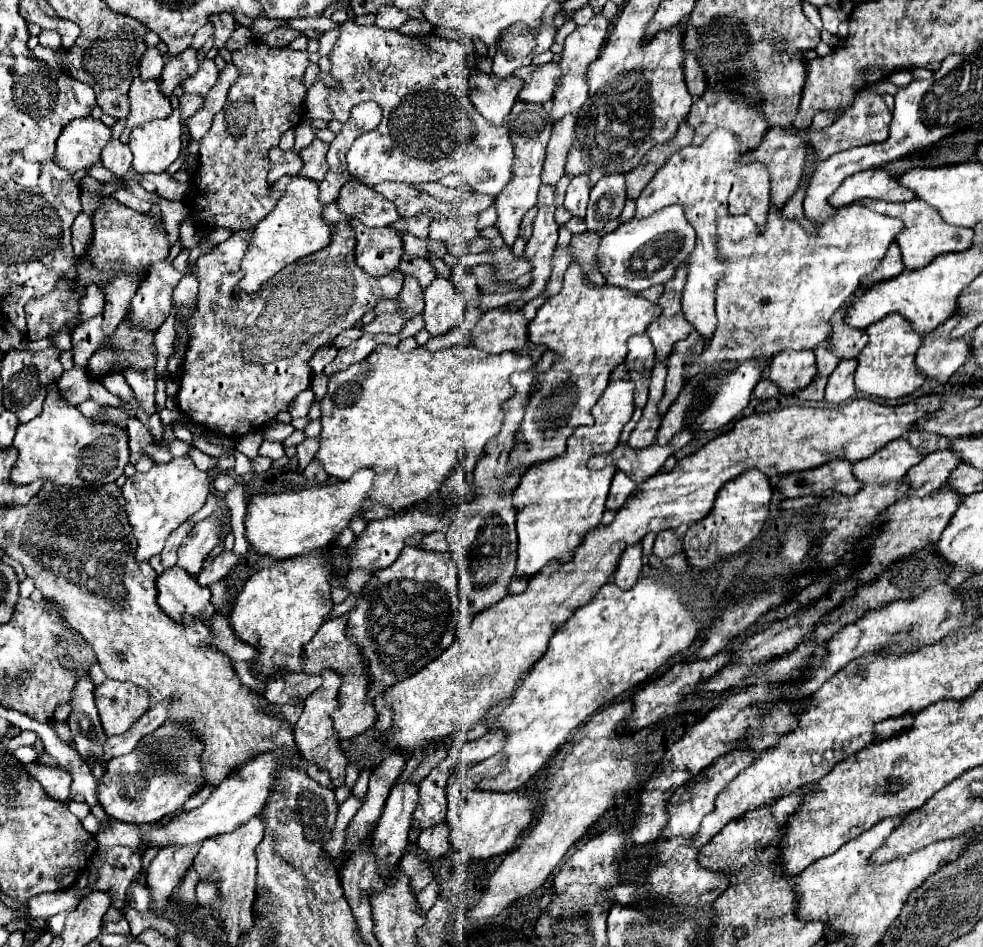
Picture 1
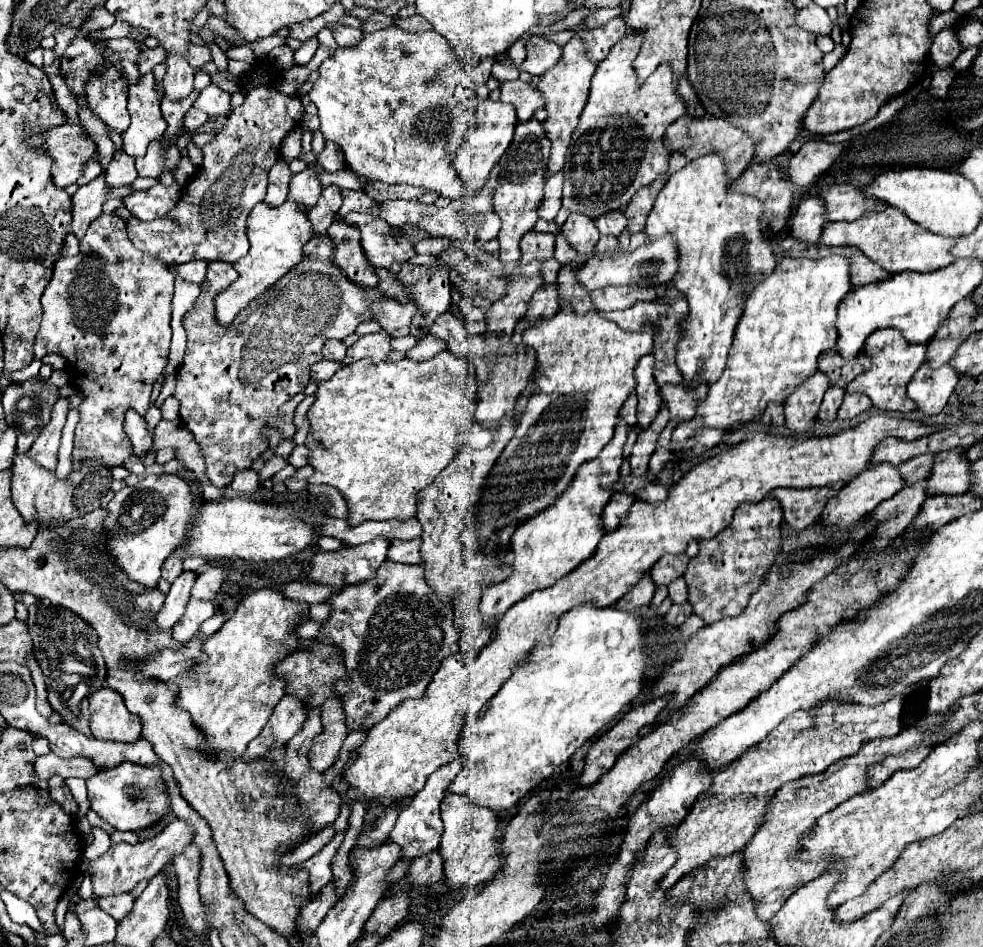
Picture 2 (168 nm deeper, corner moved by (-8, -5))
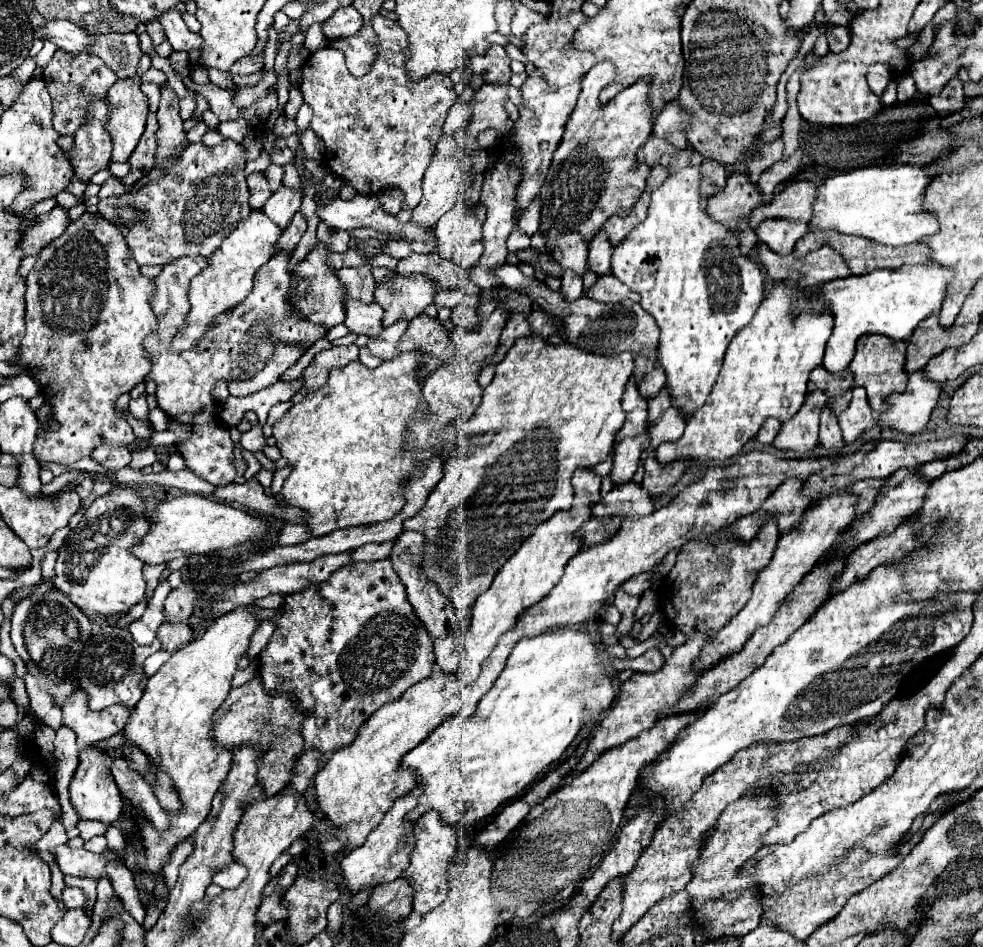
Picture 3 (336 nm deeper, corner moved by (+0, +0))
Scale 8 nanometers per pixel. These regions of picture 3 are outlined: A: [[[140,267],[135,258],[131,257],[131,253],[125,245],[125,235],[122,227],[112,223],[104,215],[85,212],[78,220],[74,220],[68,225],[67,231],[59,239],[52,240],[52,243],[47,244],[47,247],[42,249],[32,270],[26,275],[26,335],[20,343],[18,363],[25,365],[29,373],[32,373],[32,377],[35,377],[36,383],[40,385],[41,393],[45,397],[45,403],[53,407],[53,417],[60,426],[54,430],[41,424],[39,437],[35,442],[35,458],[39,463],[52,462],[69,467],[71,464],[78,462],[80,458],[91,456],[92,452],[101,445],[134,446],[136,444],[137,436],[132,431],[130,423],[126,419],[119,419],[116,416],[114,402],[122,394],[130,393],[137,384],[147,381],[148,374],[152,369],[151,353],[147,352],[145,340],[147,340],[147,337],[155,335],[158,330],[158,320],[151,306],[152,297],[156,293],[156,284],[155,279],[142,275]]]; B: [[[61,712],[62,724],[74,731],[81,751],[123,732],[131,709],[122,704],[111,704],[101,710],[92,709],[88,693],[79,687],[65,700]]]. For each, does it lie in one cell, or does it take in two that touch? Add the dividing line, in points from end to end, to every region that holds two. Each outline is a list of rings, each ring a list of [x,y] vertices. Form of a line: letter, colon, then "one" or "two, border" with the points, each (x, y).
A: one
B: one

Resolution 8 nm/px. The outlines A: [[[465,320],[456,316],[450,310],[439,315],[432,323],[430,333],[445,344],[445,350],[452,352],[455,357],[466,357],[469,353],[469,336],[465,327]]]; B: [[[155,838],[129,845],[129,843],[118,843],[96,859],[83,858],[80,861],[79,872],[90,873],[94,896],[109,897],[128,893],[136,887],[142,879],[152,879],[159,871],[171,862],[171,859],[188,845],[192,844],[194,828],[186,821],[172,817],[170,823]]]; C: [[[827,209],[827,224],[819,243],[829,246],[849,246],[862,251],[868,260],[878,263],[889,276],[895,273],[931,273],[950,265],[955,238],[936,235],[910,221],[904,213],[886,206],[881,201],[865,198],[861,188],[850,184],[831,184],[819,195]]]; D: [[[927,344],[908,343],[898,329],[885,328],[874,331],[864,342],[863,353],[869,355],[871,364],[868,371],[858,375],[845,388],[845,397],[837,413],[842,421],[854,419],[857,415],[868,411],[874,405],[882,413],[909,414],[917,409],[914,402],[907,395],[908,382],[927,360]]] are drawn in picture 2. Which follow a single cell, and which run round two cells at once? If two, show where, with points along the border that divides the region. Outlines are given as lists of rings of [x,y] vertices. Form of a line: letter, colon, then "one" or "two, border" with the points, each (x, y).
A: one
B: one
C: two, border (887, 207), (878, 211), (864, 212), (859, 218), (850, 221), (827, 222)
D: two, border (846, 393), (863, 393), (873, 404)

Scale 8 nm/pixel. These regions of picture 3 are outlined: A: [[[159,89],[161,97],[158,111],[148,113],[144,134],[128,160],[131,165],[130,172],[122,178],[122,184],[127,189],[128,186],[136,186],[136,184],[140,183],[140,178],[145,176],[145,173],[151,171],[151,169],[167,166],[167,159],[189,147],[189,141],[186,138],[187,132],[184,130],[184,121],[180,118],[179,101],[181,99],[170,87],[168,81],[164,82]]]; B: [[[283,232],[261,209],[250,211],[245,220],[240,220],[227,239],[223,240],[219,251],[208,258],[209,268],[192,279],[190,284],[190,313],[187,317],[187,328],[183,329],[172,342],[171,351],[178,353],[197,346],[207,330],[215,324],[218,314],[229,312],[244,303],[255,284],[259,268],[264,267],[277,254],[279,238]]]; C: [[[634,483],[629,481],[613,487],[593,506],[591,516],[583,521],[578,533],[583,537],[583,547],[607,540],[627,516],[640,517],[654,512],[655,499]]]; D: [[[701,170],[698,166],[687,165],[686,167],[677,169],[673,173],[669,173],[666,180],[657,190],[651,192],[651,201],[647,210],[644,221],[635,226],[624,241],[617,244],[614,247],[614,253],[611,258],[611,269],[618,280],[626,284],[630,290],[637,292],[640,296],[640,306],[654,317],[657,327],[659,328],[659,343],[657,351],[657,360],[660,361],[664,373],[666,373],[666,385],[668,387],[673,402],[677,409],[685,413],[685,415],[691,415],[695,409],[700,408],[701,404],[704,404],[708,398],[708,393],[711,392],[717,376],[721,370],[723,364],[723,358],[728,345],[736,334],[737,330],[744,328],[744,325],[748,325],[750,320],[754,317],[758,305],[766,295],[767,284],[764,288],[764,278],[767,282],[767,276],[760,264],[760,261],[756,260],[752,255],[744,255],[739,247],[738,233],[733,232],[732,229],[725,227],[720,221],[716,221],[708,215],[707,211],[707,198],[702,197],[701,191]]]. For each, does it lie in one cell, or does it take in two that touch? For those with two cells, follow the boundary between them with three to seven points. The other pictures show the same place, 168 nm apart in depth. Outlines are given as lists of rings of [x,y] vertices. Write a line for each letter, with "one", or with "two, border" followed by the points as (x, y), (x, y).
A: two, border (155, 113), (158, 123), (155, 132), (157, 140), (154, 160), (155, 167)
B: one
C: two, border (591, 515), (604, 516), (608, 513), (616, 513), (622, 518)
D: one

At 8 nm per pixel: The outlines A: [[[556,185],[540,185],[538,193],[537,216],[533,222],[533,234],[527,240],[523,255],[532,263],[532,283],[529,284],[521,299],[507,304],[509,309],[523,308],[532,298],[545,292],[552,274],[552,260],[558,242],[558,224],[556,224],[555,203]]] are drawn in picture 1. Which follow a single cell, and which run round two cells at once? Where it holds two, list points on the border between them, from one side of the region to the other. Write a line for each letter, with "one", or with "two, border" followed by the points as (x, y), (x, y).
A: one

